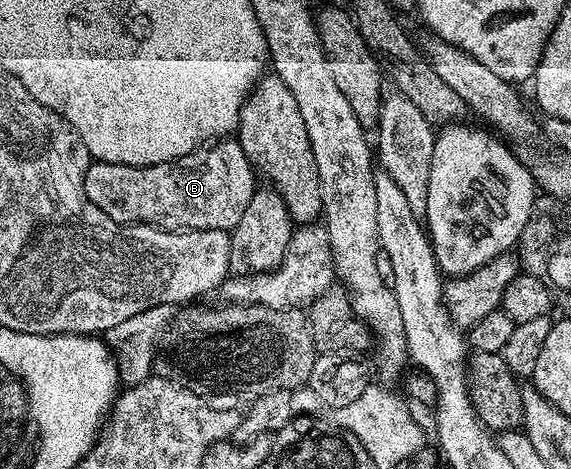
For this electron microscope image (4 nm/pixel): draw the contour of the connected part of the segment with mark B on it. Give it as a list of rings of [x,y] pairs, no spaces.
[[[219,141],[214,144],[215,151],[200,149],[176,159],[173,163],[158,163],[152,167],[130,167],[116,163],[93,161],[85,173],[85,197],[101,209],[116,225],[146,225],[161,227],[164,231],[208,231],[217,229],[228,233],[234,231],[241,213],[249,205],[257,190],[257,172],[245,157],[238,142]]]

